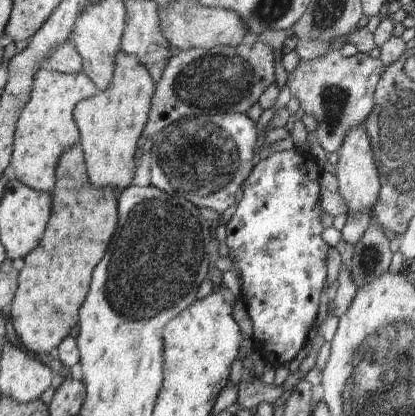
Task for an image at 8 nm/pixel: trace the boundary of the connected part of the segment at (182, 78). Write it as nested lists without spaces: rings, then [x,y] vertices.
[[[256,39],[252,45],[247,41],[238,47],[180,50],[169,59],[160,79],[155,82],[155,92],[142,136],[152,139],[155,133],[174,121],[195,115],[228,112],[244,114],[274,82],[274,53]]]

